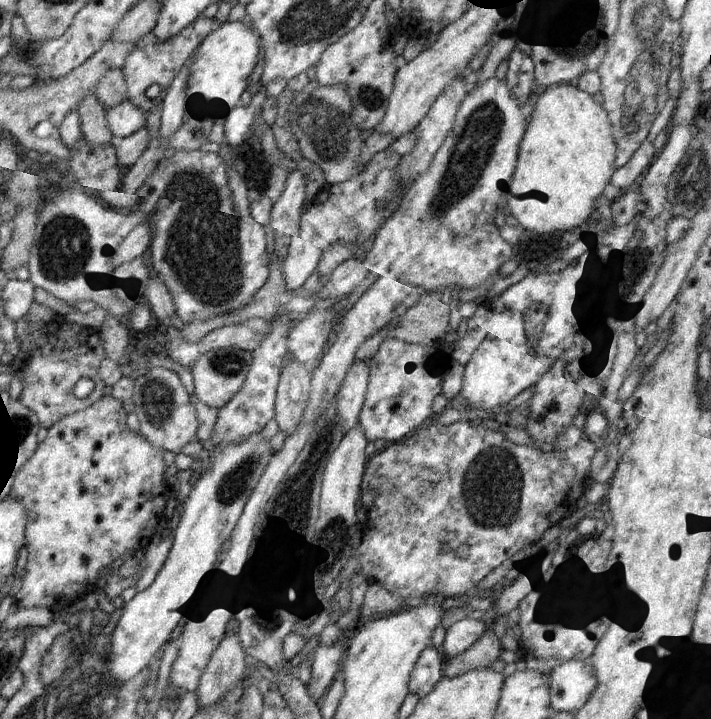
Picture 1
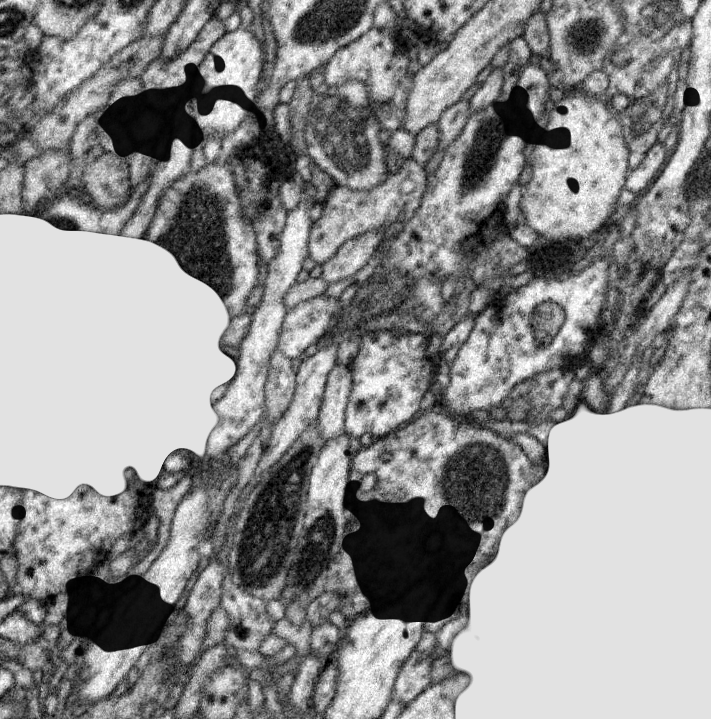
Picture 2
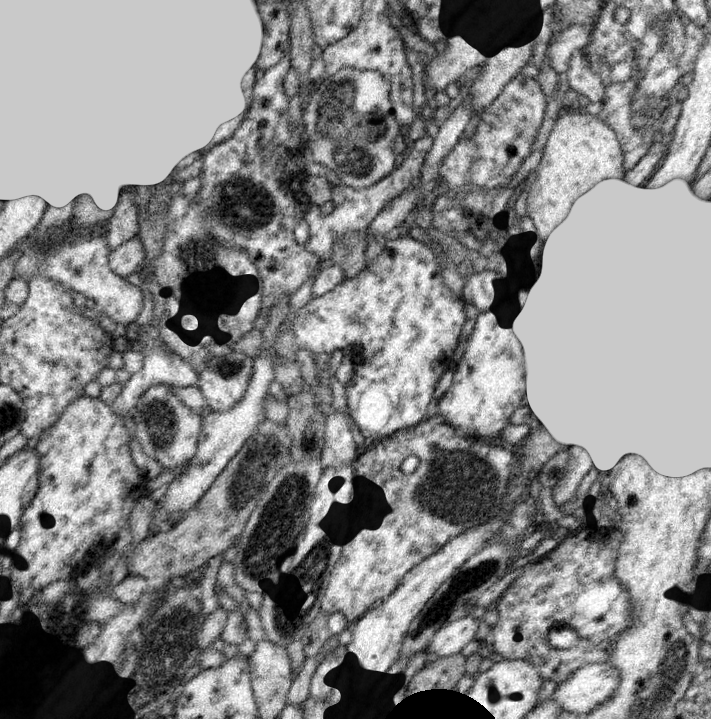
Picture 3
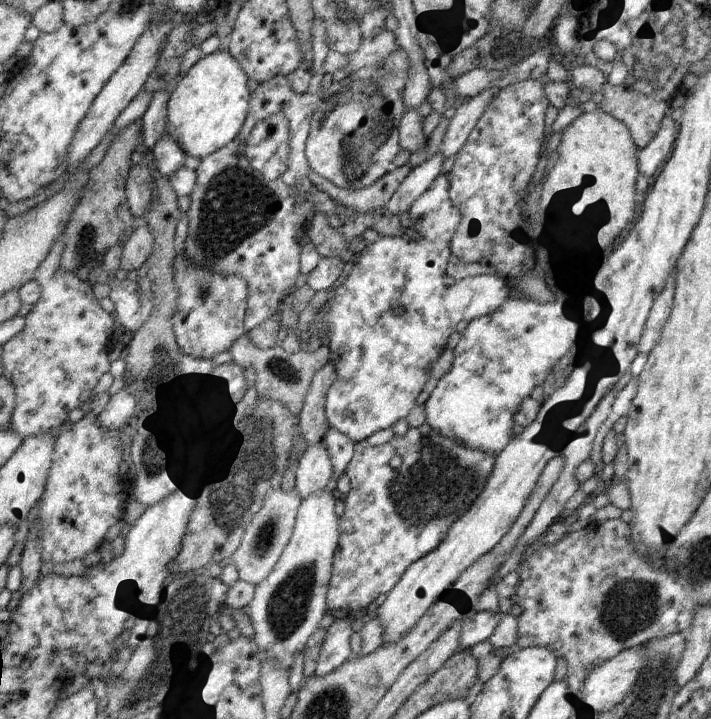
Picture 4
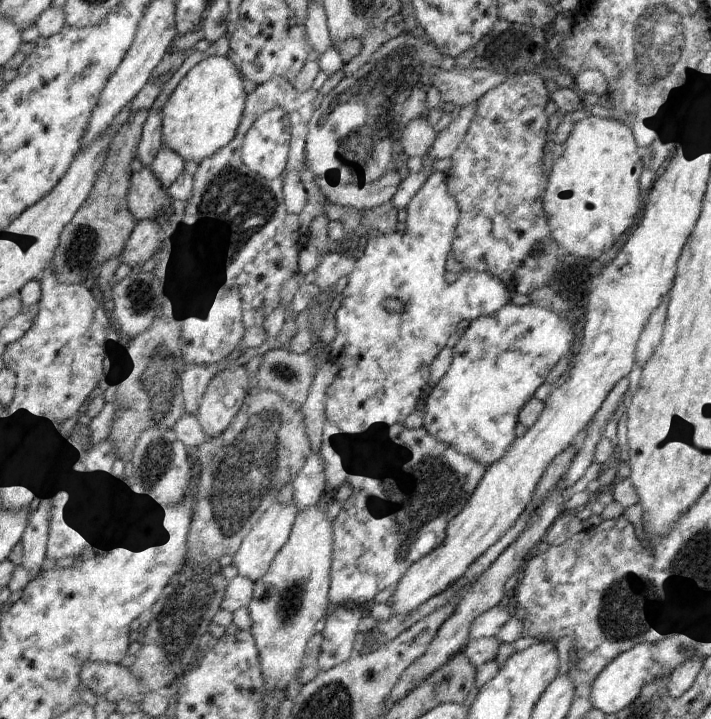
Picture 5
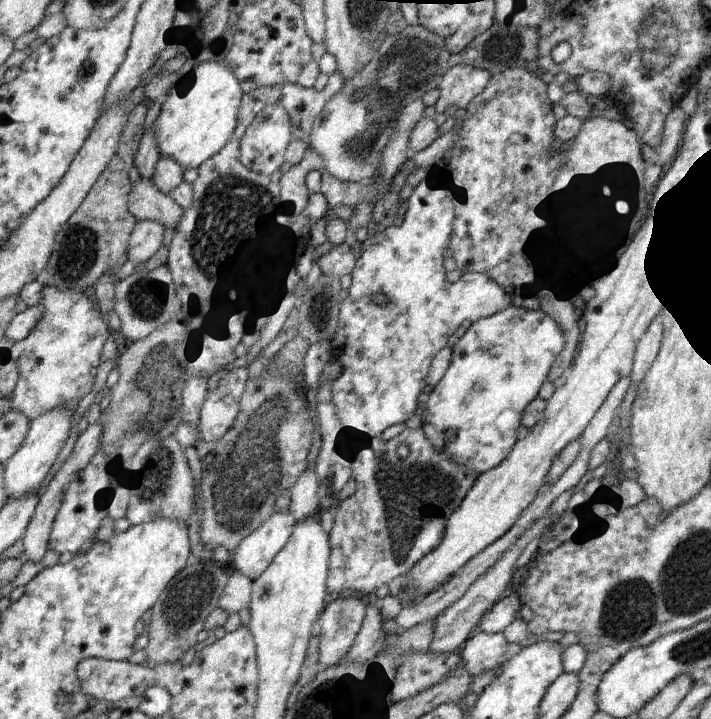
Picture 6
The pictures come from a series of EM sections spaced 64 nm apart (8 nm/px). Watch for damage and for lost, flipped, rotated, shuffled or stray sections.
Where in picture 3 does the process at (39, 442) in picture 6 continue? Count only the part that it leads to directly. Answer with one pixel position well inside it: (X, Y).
(8, 493)

